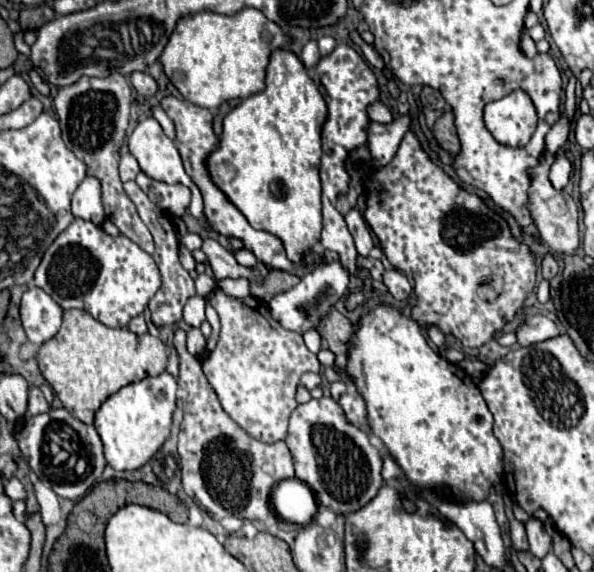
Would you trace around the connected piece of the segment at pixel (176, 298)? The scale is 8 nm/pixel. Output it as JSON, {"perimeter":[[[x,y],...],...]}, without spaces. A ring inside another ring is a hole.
{"perimeter":[[[127,181],[125,185],[125,193],[131,197],[131,201],[135,203],[137,211],[139,211],[139,217],[143,219],[143,223],[149,227],[153,239],[155,239],[155,253],[153,253],[153,259],[161,271],[161,289],[155,293],[155,297],[149,301],[149,309],[151,309],[151,321],[157,325],[157,327],[163,327],[163,325],[173,325],[181,319],[181,309],[183,305],[187,303],[187,299],[191,295],[195,295],[195,283],[193,279],[189,277],[189,273],[181,267],[179,263],[179,243],[177,243],[177,237],[175,237],[175,227],[171,225],[169,217],[155,205],[149,201],[149,197],[139,189],[139,185],[135,181]]]}

